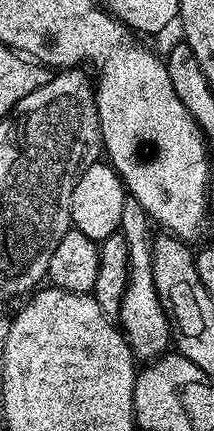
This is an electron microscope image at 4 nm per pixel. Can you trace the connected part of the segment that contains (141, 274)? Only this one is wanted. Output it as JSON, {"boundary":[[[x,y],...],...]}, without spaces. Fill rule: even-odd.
{"boundary":[[[131,198],[123,202],[123,218],[119,231],[127,238],[127,258],[129,259],[129,281],[123,294],[119,313],[119,327],[125,333],[125,340],[134,357],[141,362],[152,362],[158,356],[166,355],[171,348],[171,325],[169,315],[159,302],[153,277],[153,241],[154,233],[149,233],[151,221],[148,214]]]}

